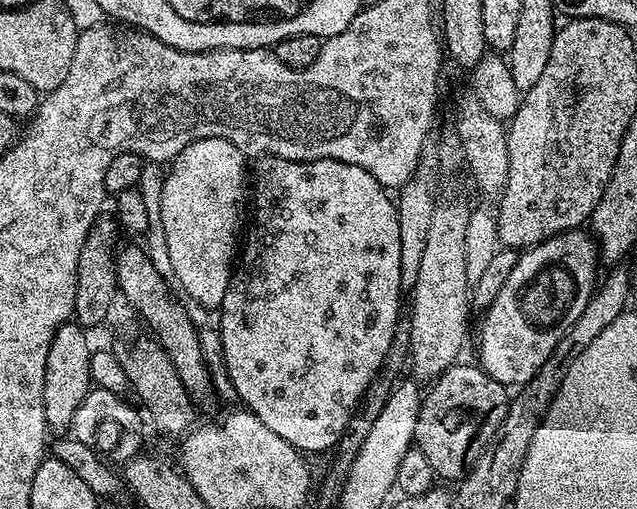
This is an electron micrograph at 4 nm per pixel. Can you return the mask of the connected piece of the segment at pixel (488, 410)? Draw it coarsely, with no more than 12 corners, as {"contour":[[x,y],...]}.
{"contour":[[475,363],[423,393],[415,447],[459,482],[497,439],[510,392]]}

